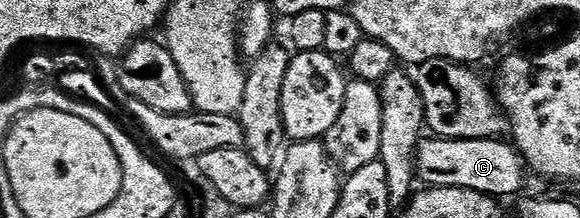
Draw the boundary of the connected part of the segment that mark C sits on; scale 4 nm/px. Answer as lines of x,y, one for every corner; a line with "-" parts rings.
425,138
417,145
415,176
422,185
435,188
466,188
484,196
513,196
525,184
527,165
512,143
501,138
443,140

